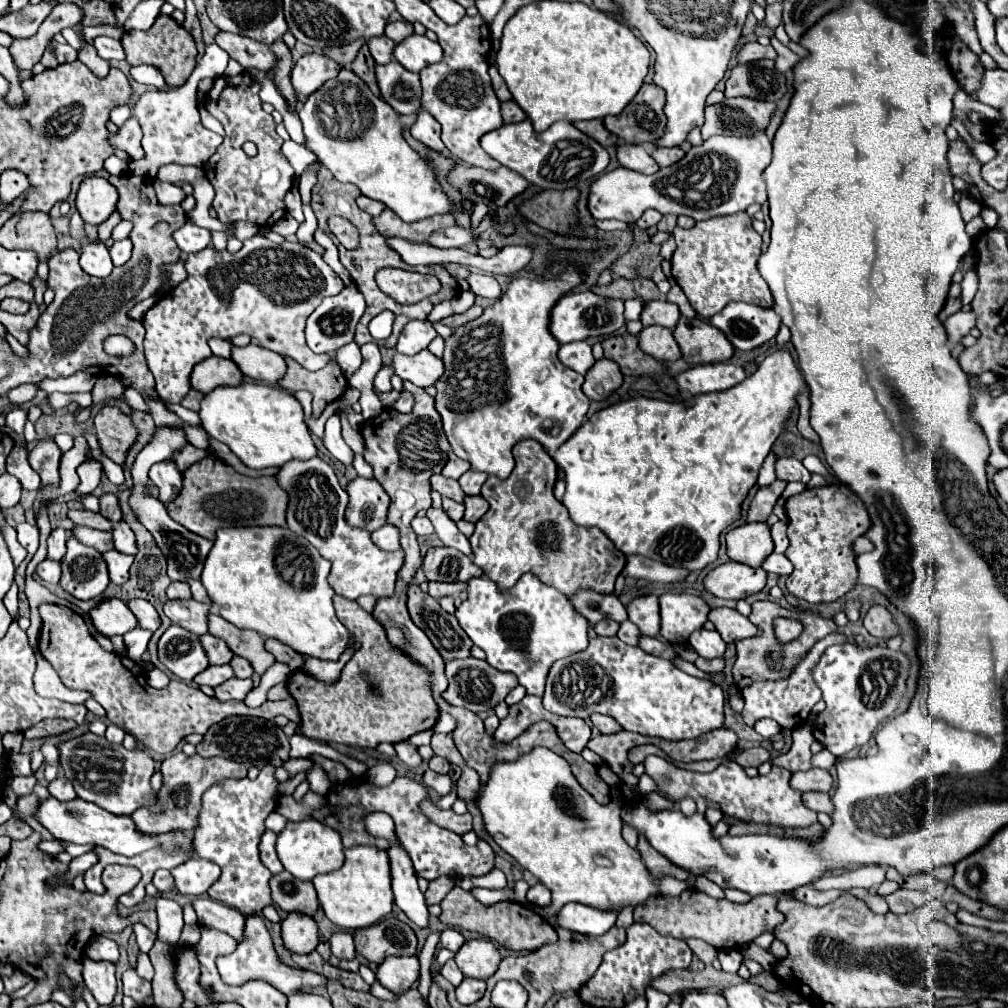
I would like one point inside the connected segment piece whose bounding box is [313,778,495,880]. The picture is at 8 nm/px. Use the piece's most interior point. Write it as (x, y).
(435, 851)

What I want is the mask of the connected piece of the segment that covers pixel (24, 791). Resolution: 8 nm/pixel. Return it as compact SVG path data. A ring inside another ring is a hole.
M15 776L11 780L11 788L17 796L27 796L35 788L35 782L37 782L35 776Z

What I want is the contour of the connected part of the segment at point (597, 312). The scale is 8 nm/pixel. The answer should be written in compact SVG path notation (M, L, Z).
M591 290L563 296L553 306L551 316L549 316L549 330L559 344L569 344L569 342L575 342L575 340L587 340L591 336L609 336L615 330L619 330L623 324L625 324L623 302L601 298L601 296L593 294Z

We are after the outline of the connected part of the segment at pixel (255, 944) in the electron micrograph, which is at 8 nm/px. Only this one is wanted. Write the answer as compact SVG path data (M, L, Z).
M261 914L247 916L245 928L243 928L243 940L239 942L239 946L233 954L221 958L219 974L221 974L221 980L225 980L225 984L229 984L229 986L241 986L249 980L265 980L267 984L273 984L273 988L277 988L285 996L291 996L293 992L307 992L307 990L315 990L315 988L327 988L327 984L329 984L329 980L325 976L317 974L317 972L293 968L293 966L287 966L279 960L277 950L275 950L273 940L271 940L271 934L269 934Z

